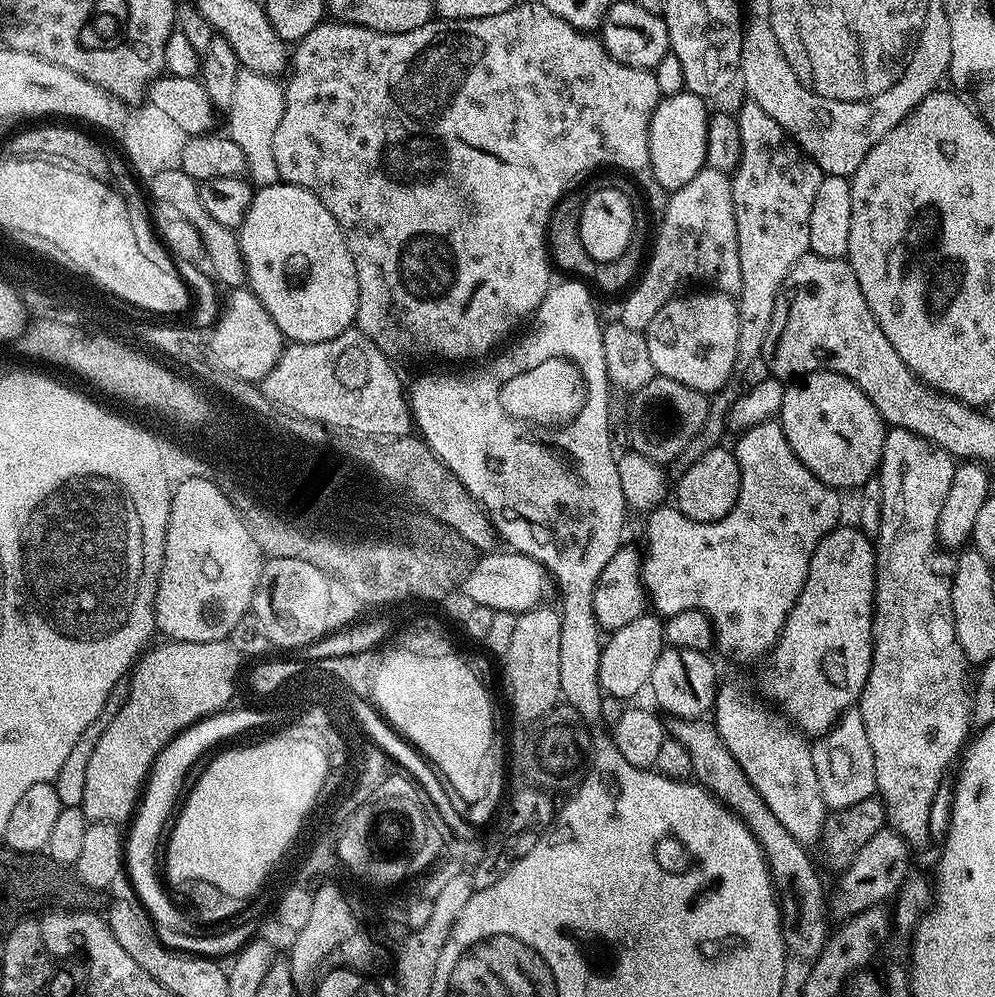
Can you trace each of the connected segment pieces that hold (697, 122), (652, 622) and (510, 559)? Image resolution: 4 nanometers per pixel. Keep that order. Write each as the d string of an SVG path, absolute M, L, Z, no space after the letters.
M685 90L663 97L650 118L648 168L653 178L665 188L665 193L671 194L686 186L686 182L690 182L690 178L706 166L704 159L710 108L704 104L707 104L705 97Z
M645 614L634 618L634 622L626 622L617 632L611 633L603 641L598 662L598 678L600 690L605 697L613 696L628 702L631 696L647 689L652 682L654 662L658 662L658 654L664 651L664 620L656 614Z
M503 550L492 552L473 563L471 570L465 574L458 585L466 599L472 600L473 605L481 604L495 612L512 612L519 614L529 612L531 608L541 607L544 600L554 592L552 575L537 560L523 556L520 552Z

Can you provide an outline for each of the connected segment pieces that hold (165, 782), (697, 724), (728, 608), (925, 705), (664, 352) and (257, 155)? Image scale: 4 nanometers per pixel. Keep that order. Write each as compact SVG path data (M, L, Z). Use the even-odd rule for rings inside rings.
M240 706L223 712L215 712L213 716L207 716L205 720L192 724L186 731L176 735L157 754L156 760L152 763L152 771L148 773L139 805L130 821L132 829L127 829L126 832L126 876L132 879L131 891L146 906L146 910L152 916L154 923L160 920L160 924L172 924L172 918L176 918L180 922L180 926L172 924L172 929L182 928L182 934L195 938L202 938L206 934L204 928L199 928L199 926L201 927L199 923L192 924L191 919L171 900L173 897L166 891L165 885L162 883L161 873L160 876L156 873L156 851L159 848L161 851L162 837L165 835L170 824L170 817L181 799L180 787L183 786L188 771L195 766L196 759L207 748L212 748L215 744L220 744L223 740L238 735L239 732L248 732L250 727L251 720ZM172 807L174 807L173 812ZM168 815L170 815L169 820ZM160 835L162 835L161 840Z
M672 718L667 721L666 728L670 736L689 751L690 762L692 763L691 775L699 783L703 784L716 799L721 800L752 831L754 838L760 844L760 849L764 852L764 859L767 860L768 867L772 870L772 879L777 889L783 893L779 897L779 901L784 922L785 948L788 949L795 959L809 962L815 960L817 956L822 954L822 950L826 946L830 935L830 927L828 928L830 900L826 892L824 896L824 884L820 881L820 876L816 873L816 868L812 865L811 858L804 853L807 852L805 845L799 844L794 838L790 838L790 834L786 834L786 826L782 826L782 822L778 822L778 818L774 818L774 814L766 806L766 802L762 802L762 798L755 786L750 782L750 778L746 778L746 774L742 774L742 768L738 766L738 762L734 762L730 750L726 750L715 723L709 722L704 718L698 720L677 720Z
M779 419L767 420L758 426L747 428L744 432L739 433L737 440L740 441L734 445L734 451L736 453L736 461L740 467L740 489L730 514L726 514L714 522L698 522L682 515L679 508L675 506L669 506L669 508L666 508L667 506L659 506L649 511L646 516L648 518L648 533L644 536L644 548L642 547L642 575L644 578L644 591L648 593L651 607L661 617L667 618L674 614L682 614L682 610L698 610L702 614L706 614L708 621L712 623L715 651L717 653L720 651L728 660L737 660L738 663L744 664L747 660L758 659L757 661L759 661L761 658L767 657L772 647L776 645L776 640L784 628L784 623L790 614L790 610L795 606L802 594L802 586L806 582L806 574L808 573L810 558L814 554L814 550L819 546L821 538L828 535L833 528L841 523L841 493L828 484L823 484L796 457L794 450L790 450L790 442L786 442L786 434L782 430Z
M889 427L885 431L884 453L878 469L882 510L880 529L874 537L876 602L872 613L872 665L858 710L866 726L866 738L870 738L870 750L874 750L876 791L884 801L887 823L913 849L928 840L932 803L952 759L961 755L969 739L968 727L974 724L968 659L964 652L958 652L958 678L942 680L936 666L942 660L932 656L934 644L926 630L928 616L922 614L922 610L940 610L952 604L950 590L956 561L953 553L942 550L938 543L938 518L946 494L950 494L955 469L954 457L926 438L901 428Z
M704 290L689 296L677 294L654 314L643 333L656 375L674 378L705 394L714 394L733 379L734 358L738 354L737 301L725 292Z
M241 70L234 86L234 102L226 109L226 135L246 154L246 176L256 188L281 183L278 162L274 162L274 133L278 131L278 122L282 122L283 109L284 88L277 77Z

